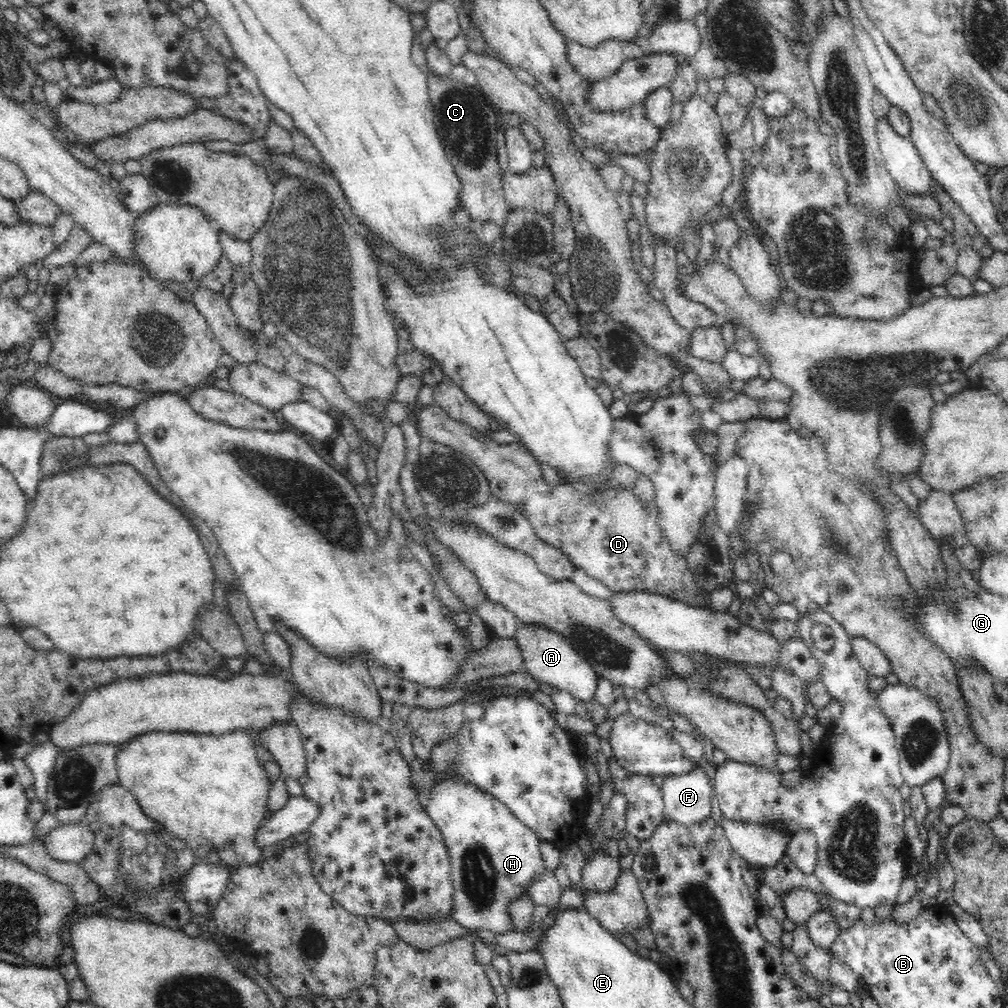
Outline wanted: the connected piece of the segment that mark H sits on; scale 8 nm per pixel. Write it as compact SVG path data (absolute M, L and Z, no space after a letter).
M448 782L444 787L438 787L430 794L426 810L443 836L443 843L450 859L451 917L460 926L472 931L484 928L495 935L504 934L508 930L514 931L514 923L508 913L510 902L514 902L522 894L528 895L526 886L547 872L544 858L540 853L541 840L538 840L535 832L520 822L507 806L469 784Z

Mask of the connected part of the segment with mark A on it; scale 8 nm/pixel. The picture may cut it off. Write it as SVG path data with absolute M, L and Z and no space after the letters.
M518 621L514 639L523 652L525 659L523 666L526 667L526 672L529 672L536 681L567 690L576 700L582 702L590 702L595 698L599 674L594 662L584 661L580 653L562 635L545 627L531 626Z

